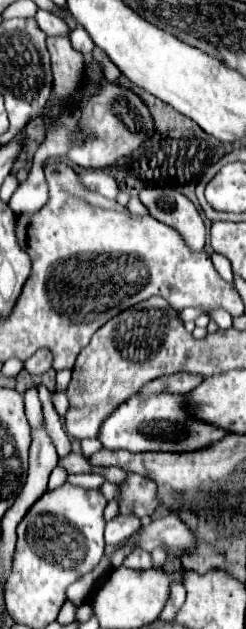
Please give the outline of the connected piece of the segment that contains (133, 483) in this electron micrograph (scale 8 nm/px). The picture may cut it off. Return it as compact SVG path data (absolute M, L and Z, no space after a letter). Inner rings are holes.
M129 474L129 478L121 484L119 510L123 514L135 514L139 518L151 516L161 506L157 496L157 484L145 476Z

